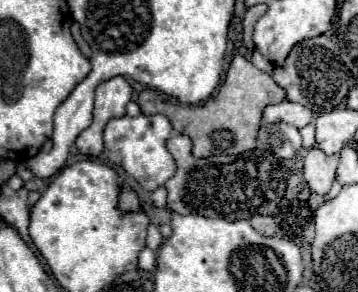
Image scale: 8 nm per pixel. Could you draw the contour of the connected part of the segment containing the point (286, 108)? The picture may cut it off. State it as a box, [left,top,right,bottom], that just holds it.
[264,100,312,128]

